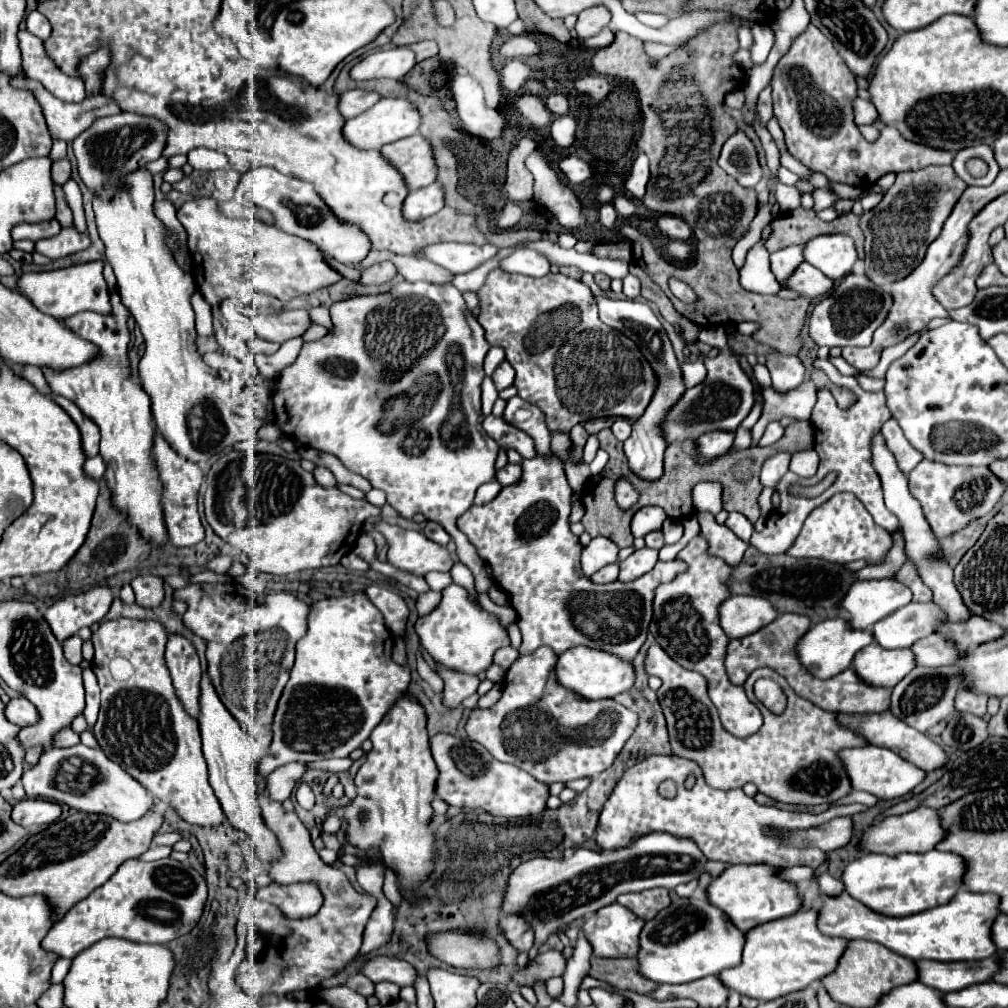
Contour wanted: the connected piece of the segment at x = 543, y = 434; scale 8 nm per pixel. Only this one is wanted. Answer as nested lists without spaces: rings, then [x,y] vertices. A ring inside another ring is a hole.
[[[515,396],[515,398],[511,398],[507,402],[507,408],[505,408],[503,418],[509,424],[513,424],[513,426],[521,428],[523,432],[527,432],[529,436],[533,436],[533,440],[537,444],[537,450],[543,456],[549,454],[551,434],[549,434],[549,430],[545,426],[545,414],[537,406],[533,406],[529,402],[521,400],[519,396]]]

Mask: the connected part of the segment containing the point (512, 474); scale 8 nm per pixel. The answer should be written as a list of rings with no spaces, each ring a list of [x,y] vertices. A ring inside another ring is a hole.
[[[507,464],[505,468],[501,468],[495,476],[495,480],[501,484],[501,486],[511,486],[515,484],[517,480],[521,478],[521,466],[519,464]]]

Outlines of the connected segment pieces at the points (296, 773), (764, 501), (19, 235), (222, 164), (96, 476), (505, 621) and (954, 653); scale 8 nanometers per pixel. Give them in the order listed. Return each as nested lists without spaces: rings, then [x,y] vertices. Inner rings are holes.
[[[291,762],[291,764],[285,764],[281,768],[277,768],[275,772],[271,772],[267,778],[265,778],[265,792],[267,792],[267,798],[271,802],[285,802],[289,796],[291,796],[291,790],[295,788],[297,780],[303,776],[305,772],[305,764],[301,762]],[[277,782],[279,782],[279,796],[277,796]]]
[[[764,487],[759,498],[759,505],[761,508],[762,516],[767,517],[769,515],[769,512],[772,512],[774,510],[774,507],[772,505],[772,494],[774,492],[773,488]]]
[[[49,220],[49,222],[37,222],[37,224],[17,224],[11,230],[13,240],[23,240],[29,238],[33,242],[41,240],[41,238],[51,238],[57,236],[61,232],[61,226],[57,220]]]
[[[195,148],[189,152],[189,164],[195,170],[219,170],[219,168],[227,168],[229,160],[223,152],[211,148]]]
[[[100,455],[93,458],[87,458],[83,466],[83,472],[91,480],[101,480],[106,470],[106,464]]]
[[[479,594],[479,602],[481,602],[481,606],[483,606],[487,612],[491,612],[491,614],[495,614],[495,616],[499,618],[499,622],[503,624],[505,630],[517,620],[517,612],[515,612],[513,608],[505,608],[505,606],[493,604],[487,594]]]
[[[939,634],[921,638],[911,646],[911,652],[915,654],[915,666],[927,666],[927,668],[949,666],[961,656],[961,652]]]

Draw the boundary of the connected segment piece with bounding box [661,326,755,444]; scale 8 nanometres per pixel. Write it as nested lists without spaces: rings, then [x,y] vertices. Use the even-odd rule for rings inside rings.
[[[723,326],[715,328],[701,328],[699,332],[699,342],[705,342],[709,346],[717,346],[721,352],[717,358],[707,358],[705,368],[707,368],[707,378],[683,392],[683,396],[669,408],[665,414],[665,420],[661,422],[661,432],[665,436],[667,444],[673,442],[685,442],[685,440],[699,440],[703,434],[713,432],[713,430],[727,430],[735,432],[737,426],[747,418],[755,404],[753,396],[753,384],[739,366],[737,356],[729,350],[725,330]]]

